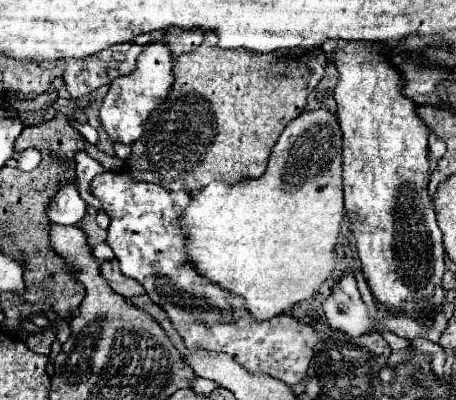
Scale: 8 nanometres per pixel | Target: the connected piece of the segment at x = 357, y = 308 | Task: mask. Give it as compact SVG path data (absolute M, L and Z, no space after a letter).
M343 272L333 288L333 294L323 302L323 312L327 324L347 336L359 336L367 330L375 330L351 272Z

